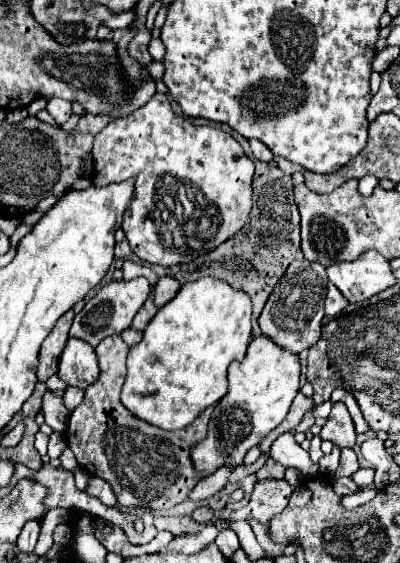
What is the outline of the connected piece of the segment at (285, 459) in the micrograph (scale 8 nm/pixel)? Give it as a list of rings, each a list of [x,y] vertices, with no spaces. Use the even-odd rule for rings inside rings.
[[[283,433],[273,445],[271,445],[271,453],[269,453],[275,461],[279,461],[285,467],[295,467],[299,469],[305,477],[317,475],[319,473],[319,465],[315,465],[309,459],[309,453],[301,449],[301,445],[295,441],[295,437],[291,433]]]

